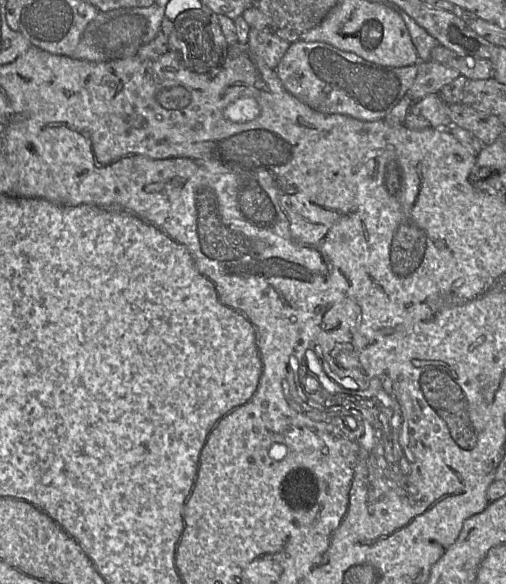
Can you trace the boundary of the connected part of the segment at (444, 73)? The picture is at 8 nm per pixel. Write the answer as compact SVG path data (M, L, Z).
M418 62L416 78L405 95L408 95L413 103L429 94L440 93L443 86L451 83L461 73L454 68L447 67L438 62Z

